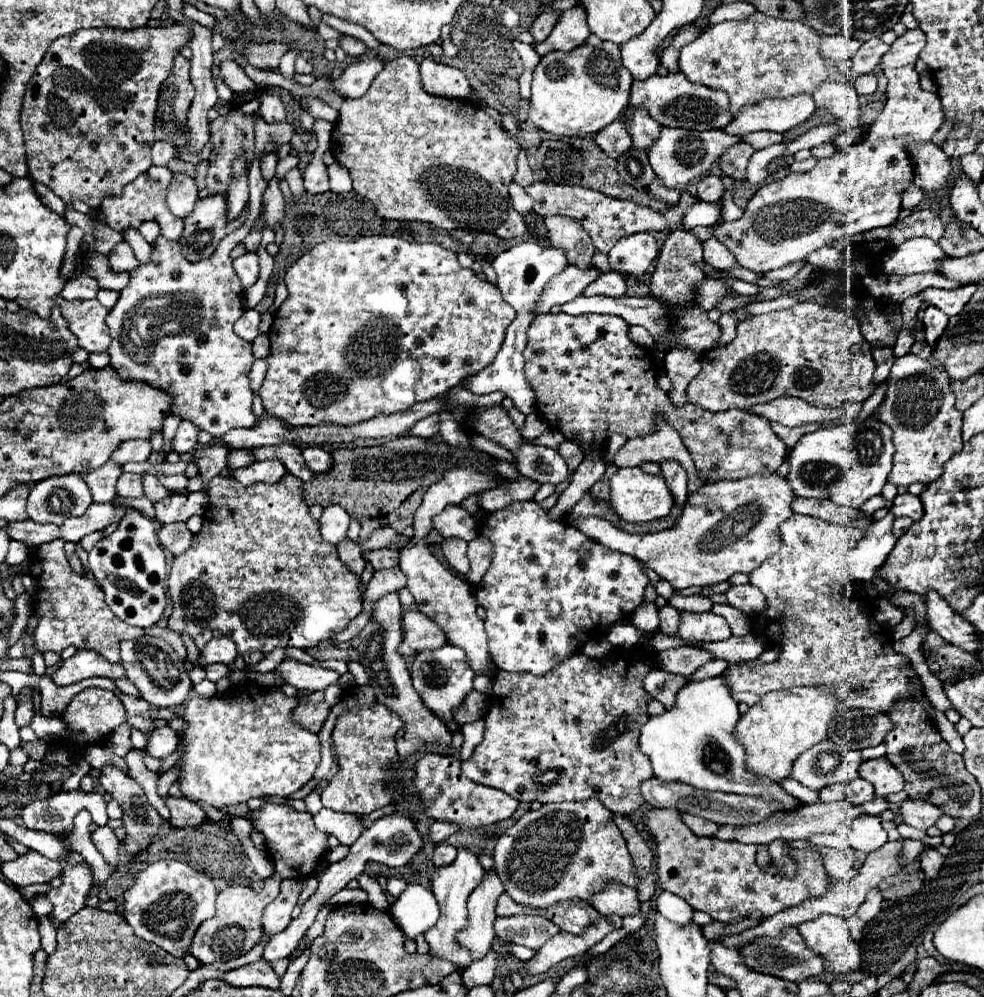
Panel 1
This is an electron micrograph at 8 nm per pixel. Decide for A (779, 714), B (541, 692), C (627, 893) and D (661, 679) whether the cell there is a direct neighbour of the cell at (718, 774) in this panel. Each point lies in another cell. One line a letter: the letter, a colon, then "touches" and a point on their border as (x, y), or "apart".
A: touches (745, 757)
B: touches (641, 750)
C: apart
D: touches (676, 694)

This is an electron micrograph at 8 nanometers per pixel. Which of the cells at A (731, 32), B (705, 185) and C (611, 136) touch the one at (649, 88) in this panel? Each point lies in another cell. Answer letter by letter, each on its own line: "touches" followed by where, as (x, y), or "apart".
A: touches (710, 87)
B: apart
C: apart

